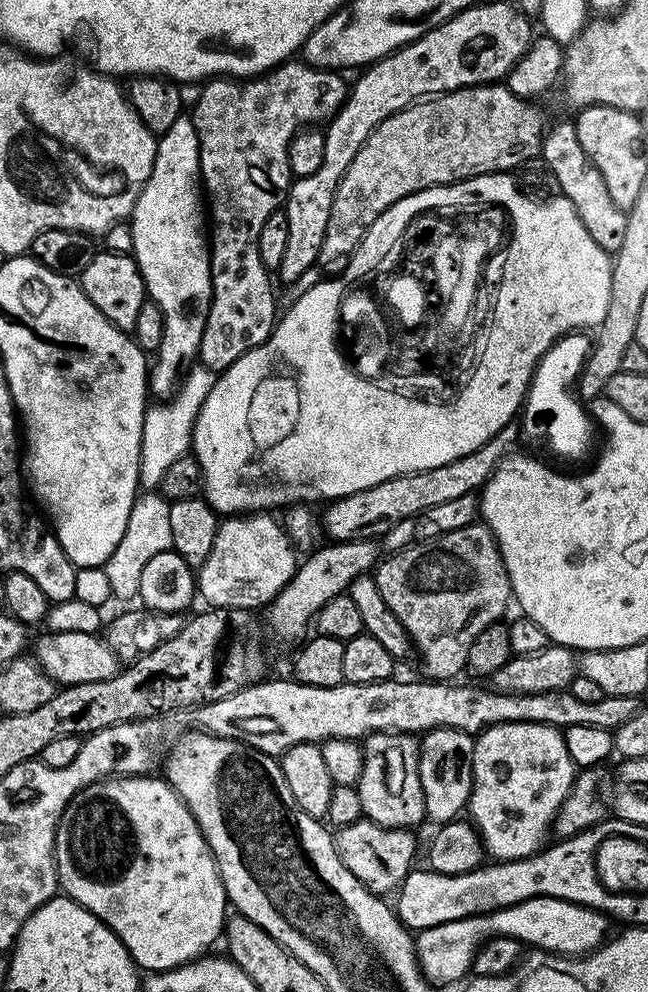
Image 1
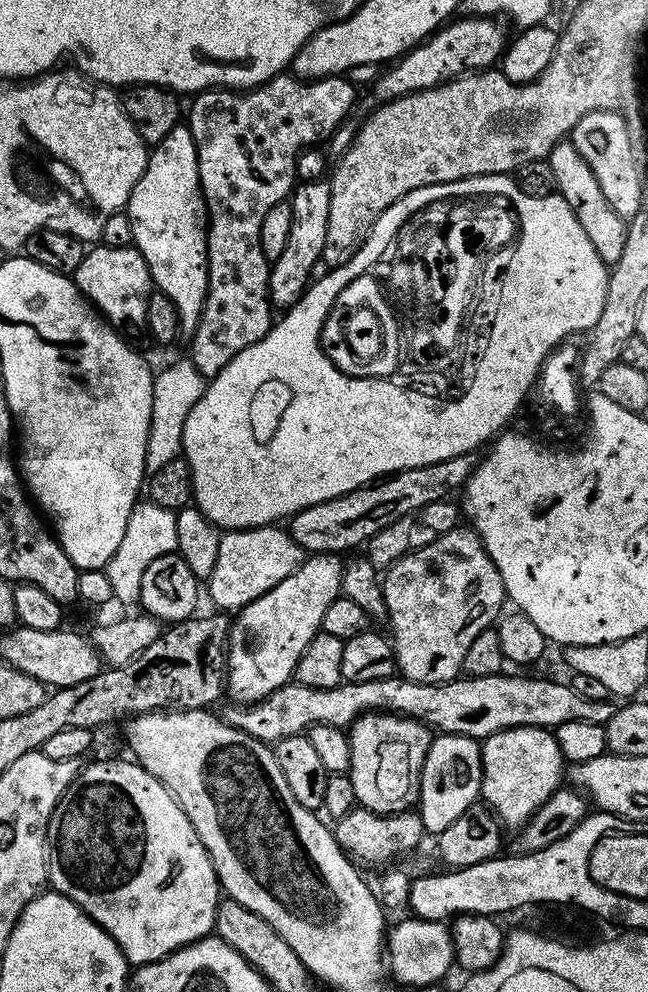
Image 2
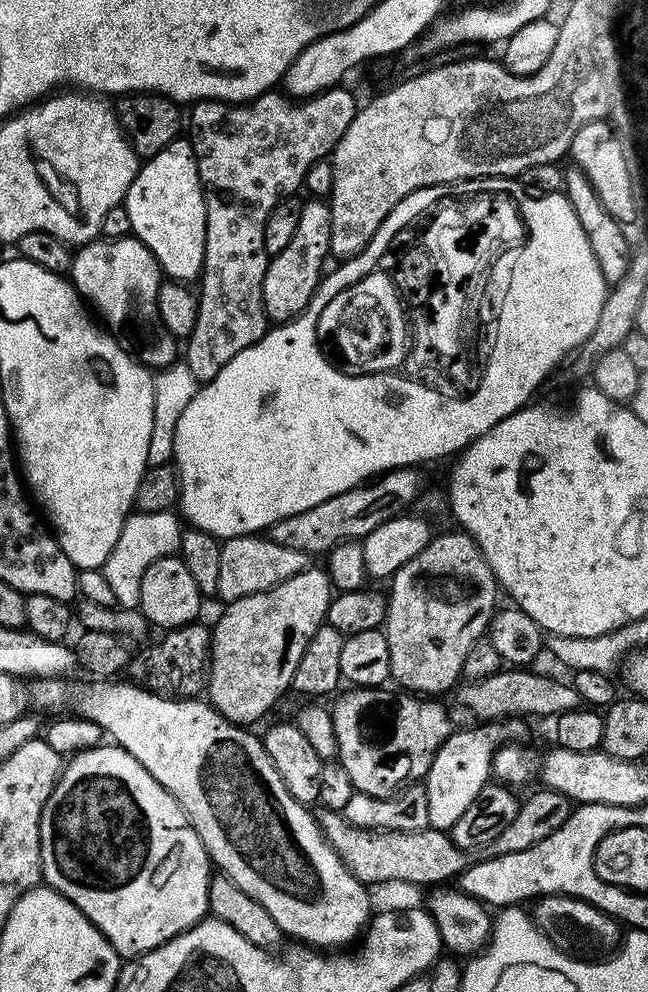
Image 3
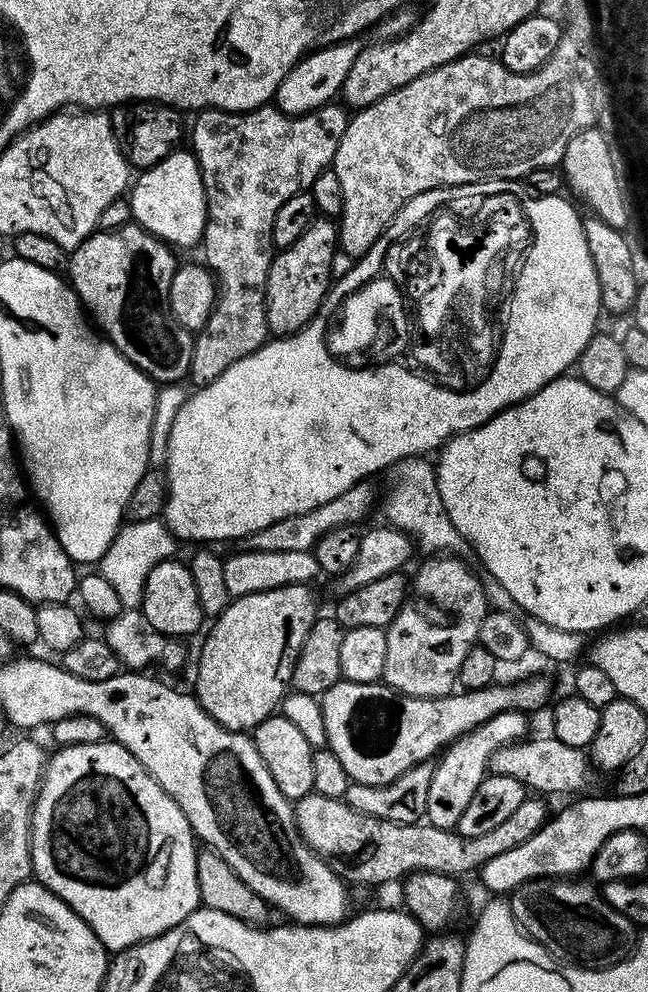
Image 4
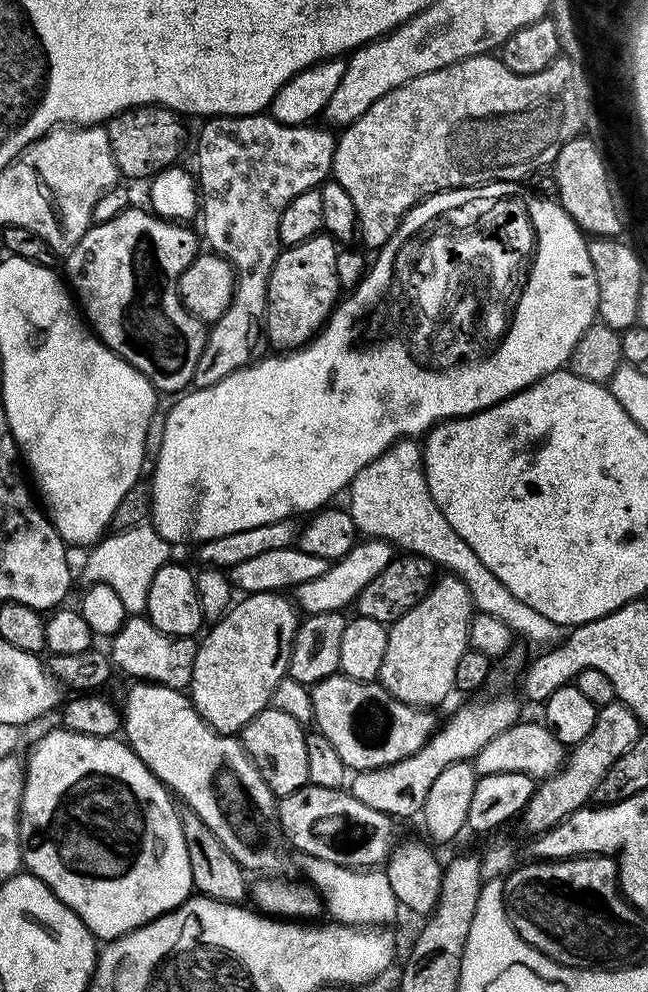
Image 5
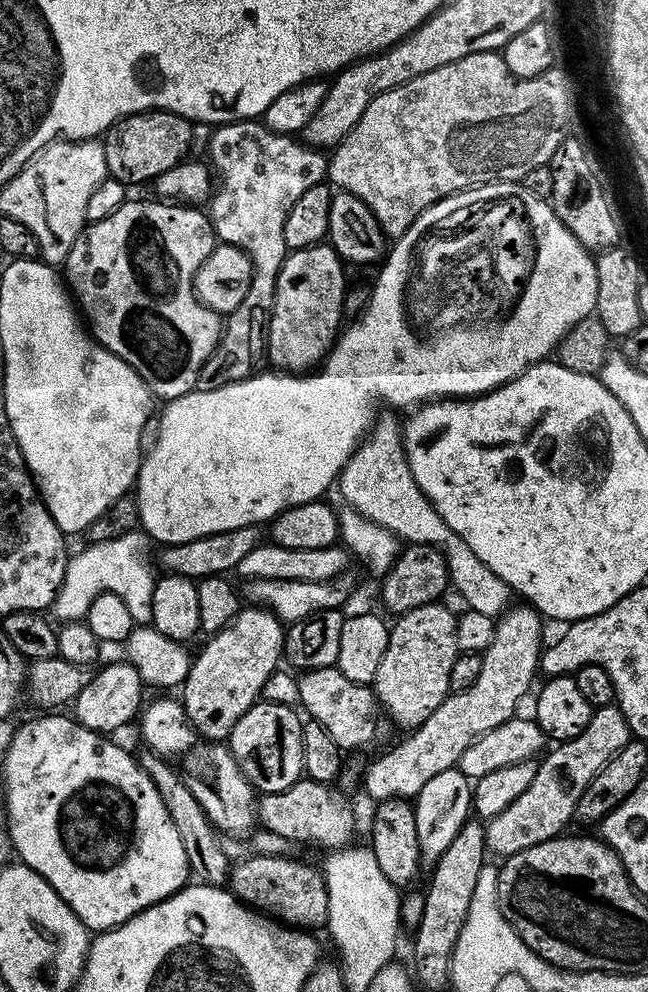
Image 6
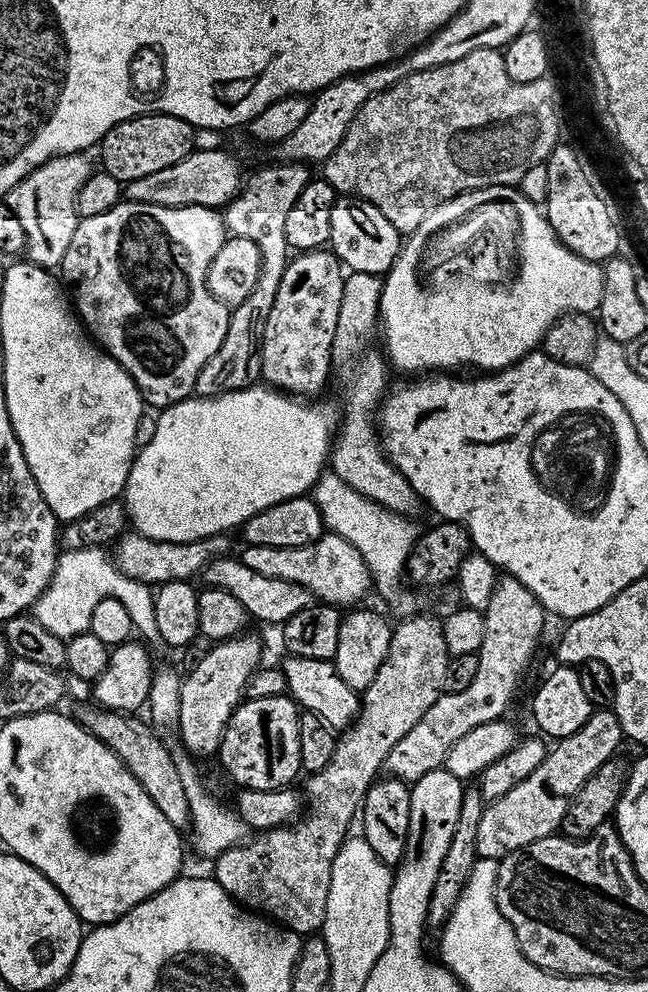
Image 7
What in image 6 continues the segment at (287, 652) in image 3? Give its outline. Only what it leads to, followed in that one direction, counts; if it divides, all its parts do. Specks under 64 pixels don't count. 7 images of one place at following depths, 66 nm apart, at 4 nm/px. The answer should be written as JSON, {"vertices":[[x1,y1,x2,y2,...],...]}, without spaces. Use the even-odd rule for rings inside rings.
{"vertices":[[244,606,230,624,205,639,208,641,200,653,195,653,188,677,182,685,184,713,187,714,192,729,200,737,209,742,227,741,230,730,234,730,234,722,238,722,238,718,242,718,242,714,246,714,246,710,250,710,250,706,254,706,261,699,260,691,262,686,266,686,266,678,270,678,270,674,274,674,281,667,285,631,285,625,267,608]]}

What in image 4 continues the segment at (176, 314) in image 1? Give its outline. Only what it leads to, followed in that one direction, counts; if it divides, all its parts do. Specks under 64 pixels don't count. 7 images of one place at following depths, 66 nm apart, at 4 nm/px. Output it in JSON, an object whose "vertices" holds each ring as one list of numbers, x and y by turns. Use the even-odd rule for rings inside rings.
{"vertices":[[188,150,174,151,162,158,162,162,143,169,137,176,140,177,137,180,135,177,130,188,132,220,173,249,192,248,195,244,197,247,204,238,208,211,200,163,195,155]]}

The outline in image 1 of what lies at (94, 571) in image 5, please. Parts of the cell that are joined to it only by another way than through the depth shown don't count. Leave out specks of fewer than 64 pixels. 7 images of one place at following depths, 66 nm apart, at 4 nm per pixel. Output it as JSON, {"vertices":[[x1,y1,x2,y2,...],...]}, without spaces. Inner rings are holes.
{"vertices":[[148,490,137,495,135,502,132,503,130,518,126,518,126,534,122,534,122,542,114,546,114,554,110,554,110,558,102,566,110,582,113,597,117,601,135,601,140,595,143,568,149,564,150,558,169,551,171,547,169,501,156,490]]}

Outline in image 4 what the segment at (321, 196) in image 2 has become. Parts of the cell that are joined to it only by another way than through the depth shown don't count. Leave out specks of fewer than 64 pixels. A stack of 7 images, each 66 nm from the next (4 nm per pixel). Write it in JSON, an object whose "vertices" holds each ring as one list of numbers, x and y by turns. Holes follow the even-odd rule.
{"vertices":[[323,214,310,222,306,234,273,255,270,274,264,287,268,331,273,337,291,336,316,317,333,283,332,259,338,256,338,224]]}

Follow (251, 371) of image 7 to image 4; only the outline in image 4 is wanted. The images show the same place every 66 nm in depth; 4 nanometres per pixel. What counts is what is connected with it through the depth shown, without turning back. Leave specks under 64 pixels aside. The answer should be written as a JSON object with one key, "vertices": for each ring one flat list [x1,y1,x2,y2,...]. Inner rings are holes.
{"vertices":[[333,102,301,116,291,116,275,106,249,112,206,108,195,116,196,121,190,124,190,148,200,163,208,211,202,260,214,274,218,289,210,318,192,341,187,374,196,388,204,388,269,339,264,287,274,255,274,214,286,198,311,189,318,174,331,169,350,112,343,103]]}

